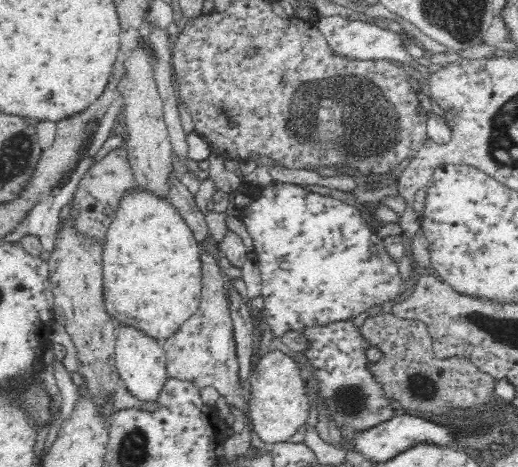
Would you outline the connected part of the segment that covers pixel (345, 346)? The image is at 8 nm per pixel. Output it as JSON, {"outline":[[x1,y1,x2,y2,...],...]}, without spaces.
{"outline":[[351,321,325,328,306,328,302,331,302,335,311,340,311,349,304,353,315,366,313,372,319,378,321,396,329,404,331,419,335,420,339,429,342,426,351,426,355,432,391,419,394,412,390,406,391,400,366,368,368,360,365,349,368,345,361,339,359,329]]}

